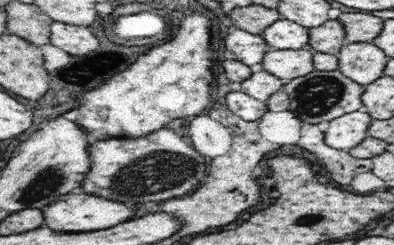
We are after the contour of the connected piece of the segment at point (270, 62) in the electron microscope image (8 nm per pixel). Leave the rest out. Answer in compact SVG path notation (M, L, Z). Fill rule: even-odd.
M272 50L264 55L262 68L285 83L293 78L310 74L315 68L312 52L298 50Z

